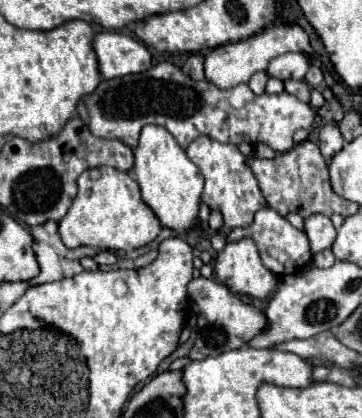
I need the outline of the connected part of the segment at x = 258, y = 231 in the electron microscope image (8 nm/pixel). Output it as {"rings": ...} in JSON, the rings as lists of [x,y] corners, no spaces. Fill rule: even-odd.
{"rings":[[[269,207],[255,213],[255,221],[251,223],[251,229],[233,229],[227,235],[227,241],[235,241],[235,239],[243,239],[243,237],[251,237],[255,241],[255,245],[261,253],[263,265],[267,269],[271,269],[275,275],[297,273],[311,261],[311,247],[309,247],[307,235],[303,231],[295,229],[285,217],[281,217],[279,213],[275,213]],[[281,257],[285,257],[285,259],[281,259]]]}

